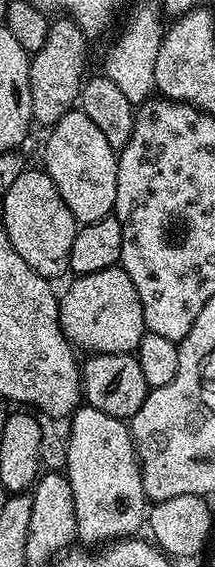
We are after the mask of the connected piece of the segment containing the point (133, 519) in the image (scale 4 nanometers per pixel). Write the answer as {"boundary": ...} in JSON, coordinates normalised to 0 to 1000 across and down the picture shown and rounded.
{"boundary":[[[414,714],[367,716],[321,746],[298,836],[335,855],[335,884],[353,884],[358,949],[433,961],[488,961],[656,938],[642,935],[656,929],[665,935],[688,882],[600,751]]]}

